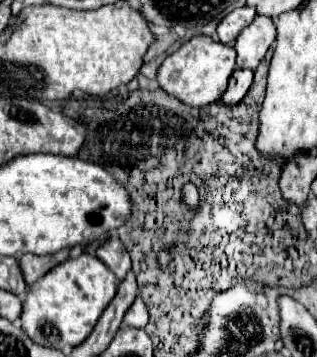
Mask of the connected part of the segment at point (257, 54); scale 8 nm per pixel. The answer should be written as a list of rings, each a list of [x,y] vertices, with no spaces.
[[[255,16],[253,24],[249,24],[237,38],[237,66],[255,70],[263,56],[267,54],[269,46],[275,42],[277,30],[275,22],[269,16]]]

